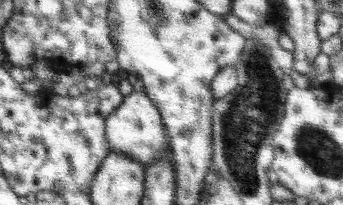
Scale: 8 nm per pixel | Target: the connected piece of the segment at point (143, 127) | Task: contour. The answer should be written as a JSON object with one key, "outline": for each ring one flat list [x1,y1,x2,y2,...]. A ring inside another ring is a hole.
{"outline":[[133,90,123,98,122,104,106,117,105,135,112,154,126,155,138,161,145,172,154,163,154,157,164,153,167,148,167,136,160,112,145,92]]}

